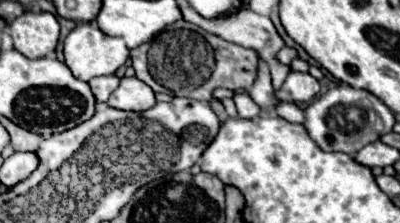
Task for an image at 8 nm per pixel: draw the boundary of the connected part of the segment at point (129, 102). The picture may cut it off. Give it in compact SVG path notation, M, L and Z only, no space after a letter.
M122 77L118 89L110 95L108 105L124 111L146 111L156 105L154 91L138 77Z

